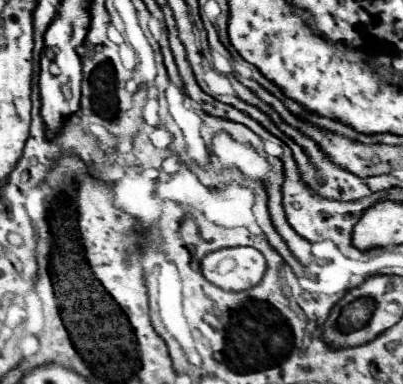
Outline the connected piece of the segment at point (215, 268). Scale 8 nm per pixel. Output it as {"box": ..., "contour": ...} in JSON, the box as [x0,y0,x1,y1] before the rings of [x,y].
{"box":[201,247,265,291],"contour":[[[253,247],[219,249],[201,261],[201,273],[225,291],[245,291],[261,283],[265,257]]]}

